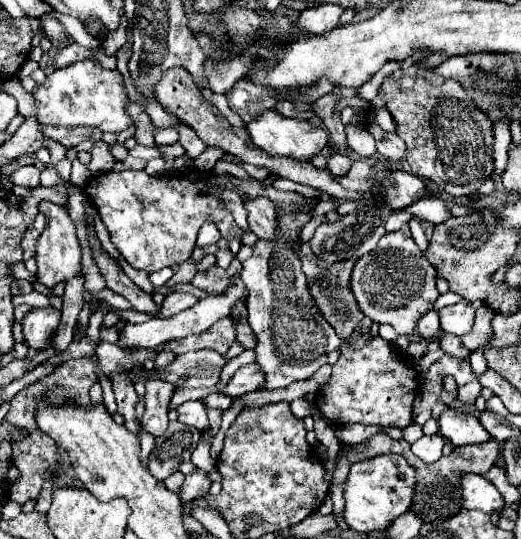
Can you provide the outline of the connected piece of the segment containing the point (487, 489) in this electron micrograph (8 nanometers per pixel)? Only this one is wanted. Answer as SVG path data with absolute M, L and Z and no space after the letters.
M461 475L461 509L479 509L491 515L493 511L503 511L505 501L497 487L483 479L481 475Z

